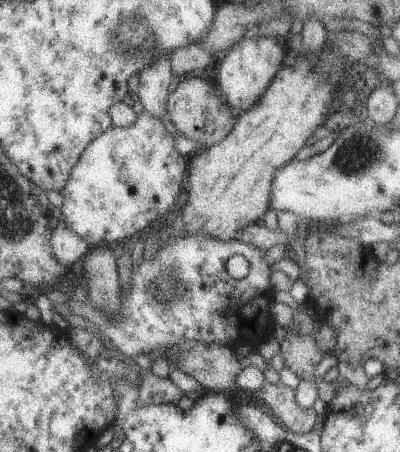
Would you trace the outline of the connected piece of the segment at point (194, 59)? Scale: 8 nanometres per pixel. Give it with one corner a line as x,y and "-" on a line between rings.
187,43
182,47
174,48
169,55
170,69
174,76
201,70
211,64
213,58
213,55
210,55
199,43

